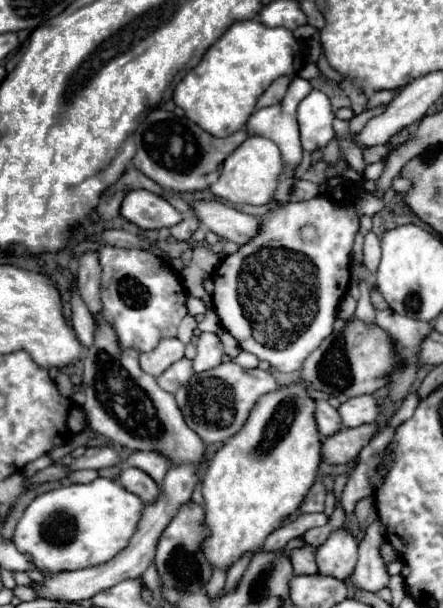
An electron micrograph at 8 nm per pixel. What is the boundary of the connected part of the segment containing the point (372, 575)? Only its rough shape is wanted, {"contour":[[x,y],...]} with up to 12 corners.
{"contour":[[367,527],[351,583],[355,589],[381,591],[389,583],[379,555],[385,529]]}

